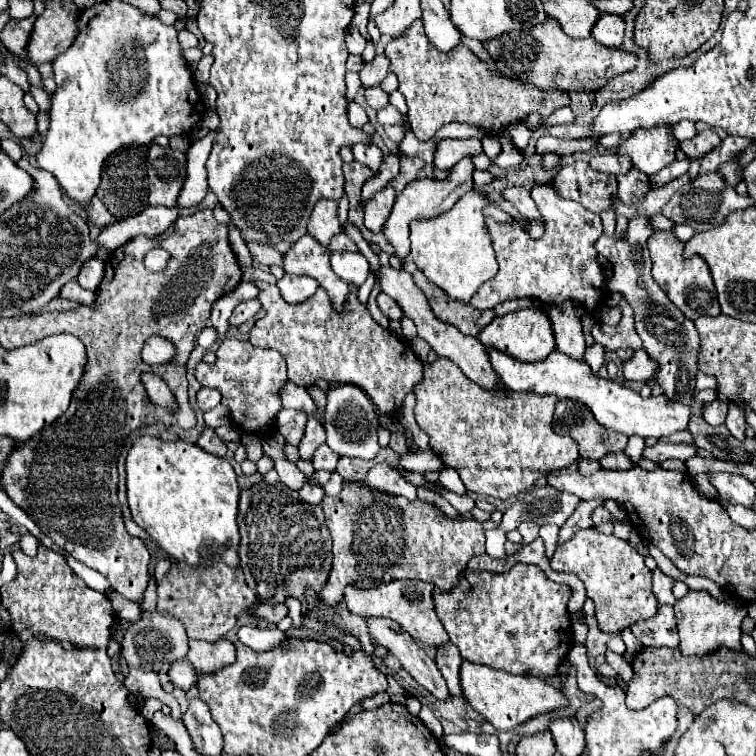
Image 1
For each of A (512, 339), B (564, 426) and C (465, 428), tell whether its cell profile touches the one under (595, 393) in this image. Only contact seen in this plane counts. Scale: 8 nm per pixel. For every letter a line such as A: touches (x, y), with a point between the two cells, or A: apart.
A: touches (516, 358)
B: touches (594, 416)
C: touches (526, 391)

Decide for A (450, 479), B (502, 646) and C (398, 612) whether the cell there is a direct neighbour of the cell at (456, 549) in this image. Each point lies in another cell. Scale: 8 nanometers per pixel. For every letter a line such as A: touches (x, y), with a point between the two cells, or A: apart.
A: apart
B: touches (453, 585)
C: touches (383, 583)

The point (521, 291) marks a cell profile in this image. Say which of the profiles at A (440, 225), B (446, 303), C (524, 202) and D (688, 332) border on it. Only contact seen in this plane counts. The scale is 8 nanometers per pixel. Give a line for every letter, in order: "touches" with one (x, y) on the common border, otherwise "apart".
A: touches (495, 256)
B: touches (479, 308)
C: touches (537, 207)
D: touches (594, 245)

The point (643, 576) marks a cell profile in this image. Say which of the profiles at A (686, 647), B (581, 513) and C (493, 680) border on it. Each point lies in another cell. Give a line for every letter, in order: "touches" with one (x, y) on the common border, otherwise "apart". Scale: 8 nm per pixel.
A: apart
B: touches (575, 533)
C: apart

